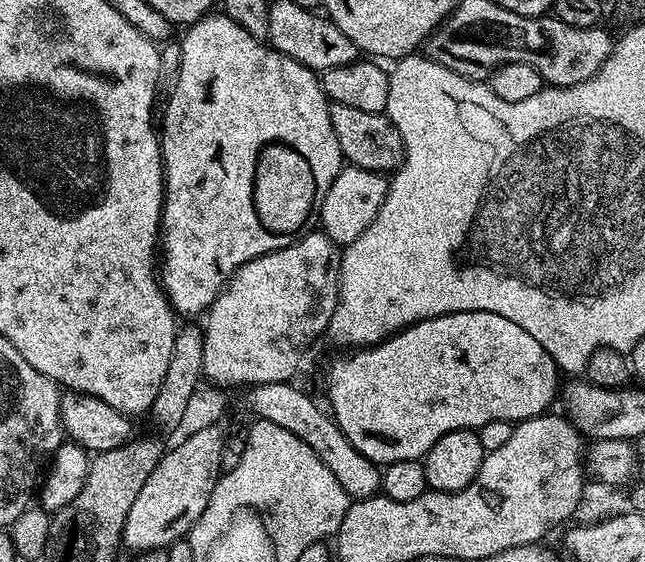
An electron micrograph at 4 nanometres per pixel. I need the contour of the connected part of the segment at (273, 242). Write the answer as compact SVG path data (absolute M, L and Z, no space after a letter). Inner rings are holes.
M209 14L202 17L198 22L187 25L184 40L179 41L180 53L182 54L182 62L180 69L176 75L176 85L167 93L168 105L164 108L164 121L159 121L158 135L160 137L160 157L164 160L164 209L160 215L160 243L162 249L162 287L168 294L168 301L172 304L172 311L184 318L196 318L196 315L207 313L212 303L218 298L218 294L224 289L228 279L236 273L236 271L246 262L250 262L259 256L265 256L271 252L282 250L286 246L290 246L294 242L298 242L303 236L308 235L317 227L320 211L322 210L322 198L326 198L326 190L330 190L330 186L334 182L334 178L340 173L342 167L342 157L340 155L340 147L338 146L338 138L334 134L334 126L330 122L330 101L324 95L324 88L320 85L320 76L313 72L312 69L302 66L302 62L298 62L294 58L290 58L286 54L282 54L278 49L269 46L261 37L250 34L246 30L242 30L242 26L238 26L238 22L234 22L228 16L223 14Z

